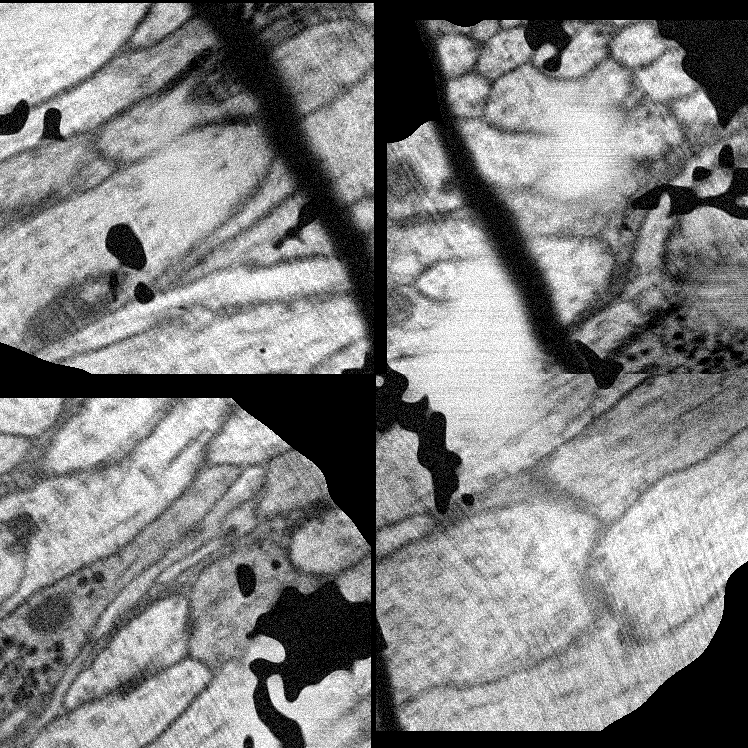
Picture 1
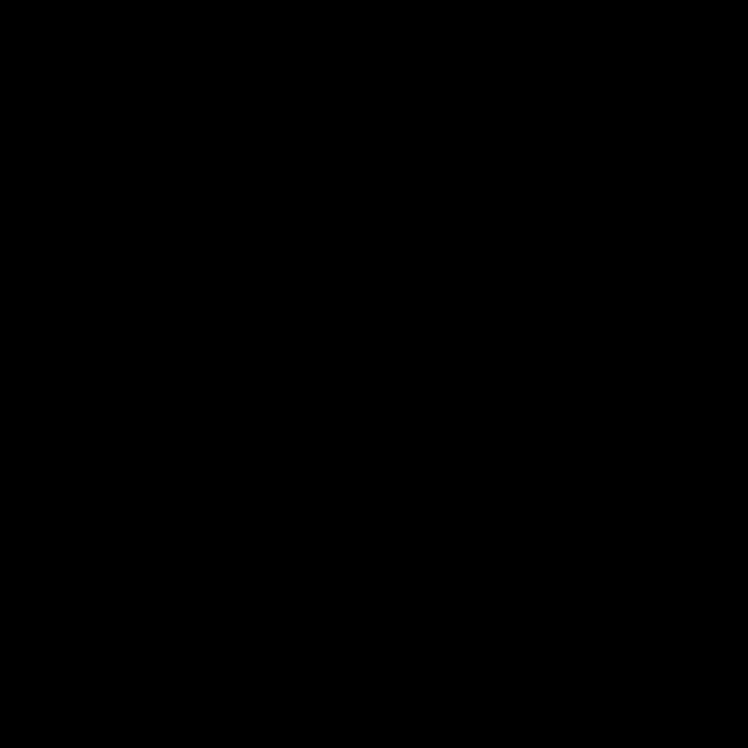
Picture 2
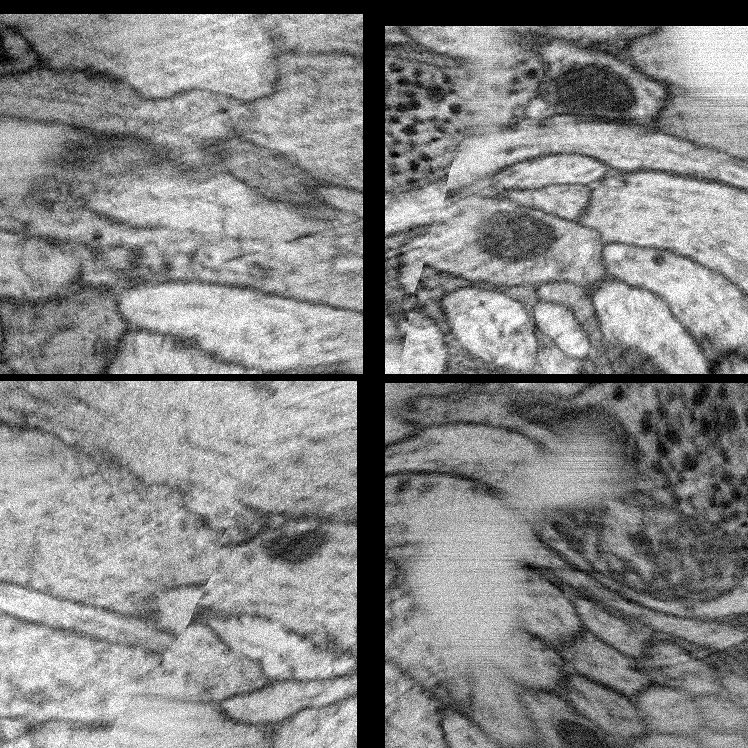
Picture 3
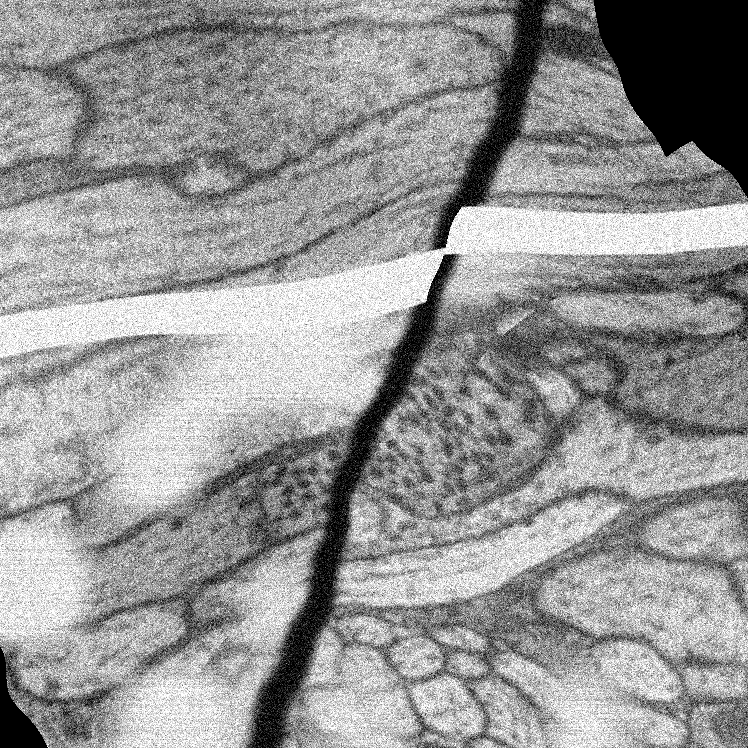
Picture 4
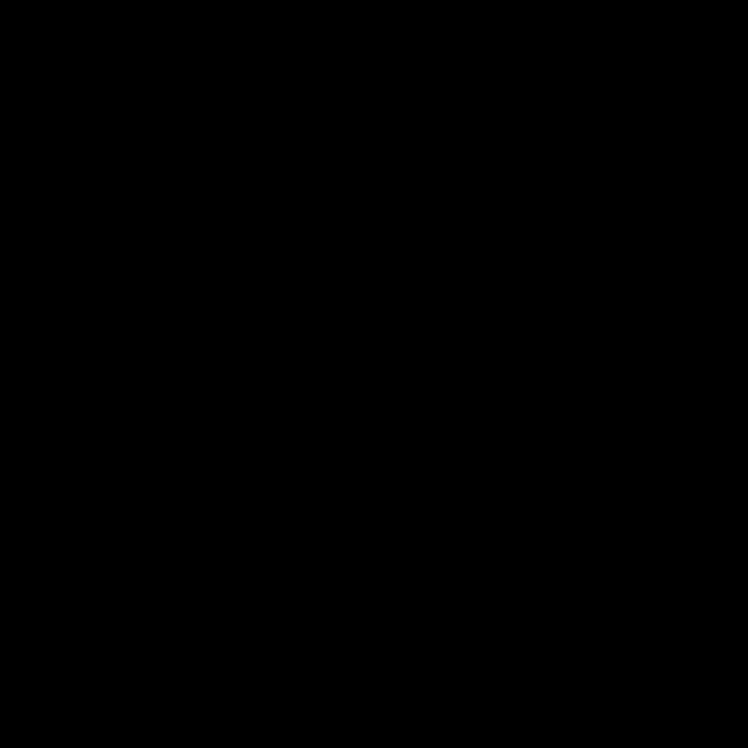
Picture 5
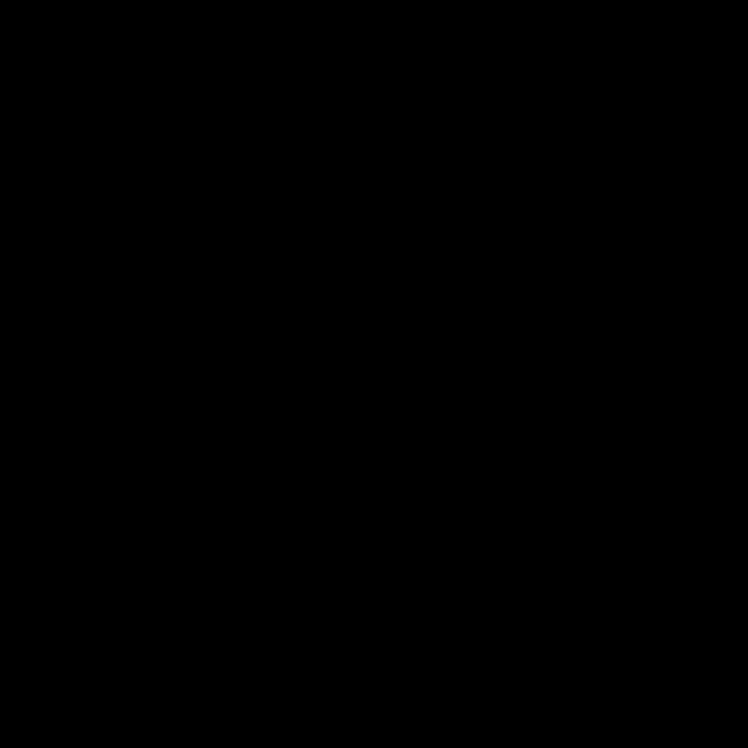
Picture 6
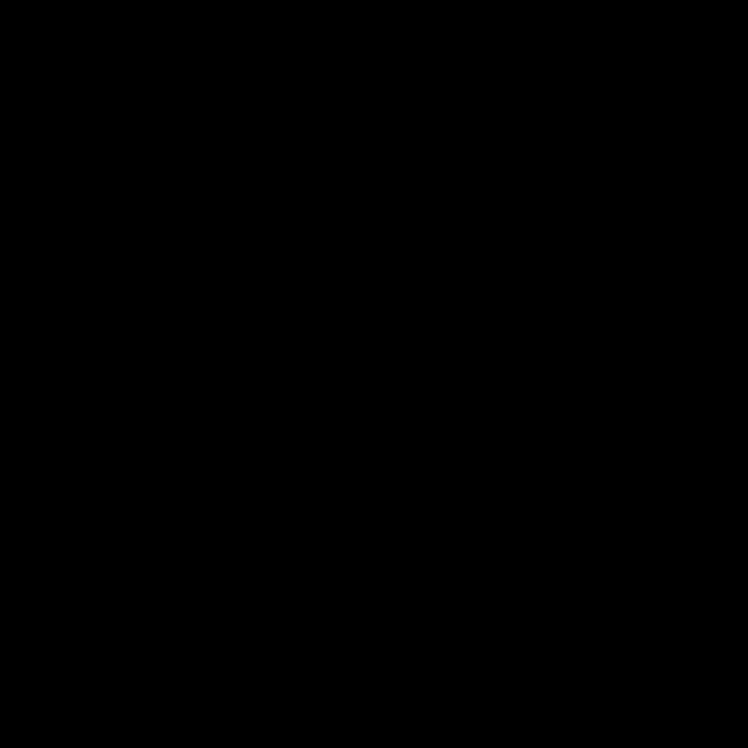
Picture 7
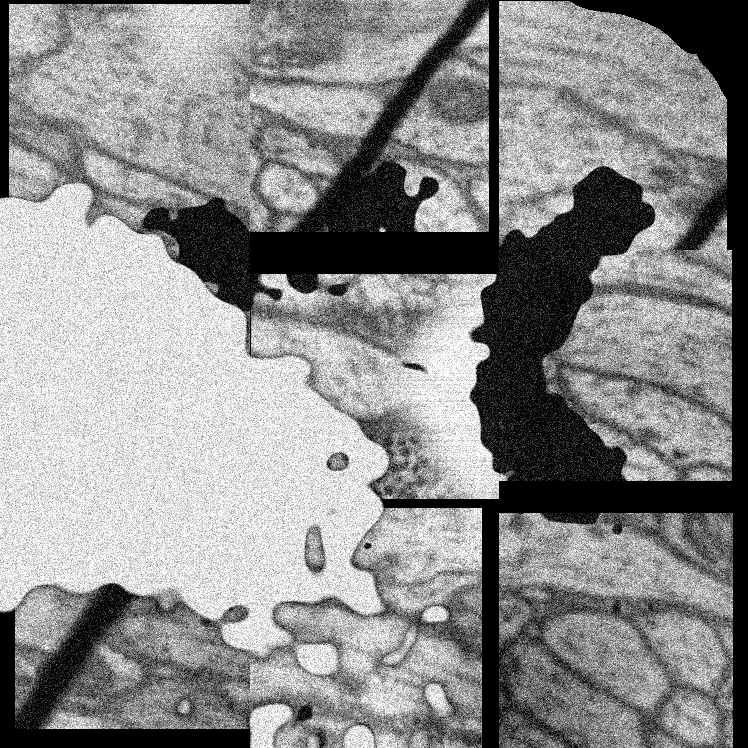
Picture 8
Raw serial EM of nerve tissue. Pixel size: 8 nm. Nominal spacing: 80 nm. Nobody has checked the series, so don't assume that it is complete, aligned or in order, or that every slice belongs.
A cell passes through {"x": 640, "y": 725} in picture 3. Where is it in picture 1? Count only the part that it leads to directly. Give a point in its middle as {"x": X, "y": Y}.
{"x": 635, "y": 45}

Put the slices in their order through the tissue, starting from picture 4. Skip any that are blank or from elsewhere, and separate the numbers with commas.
4, 8, 3, 1

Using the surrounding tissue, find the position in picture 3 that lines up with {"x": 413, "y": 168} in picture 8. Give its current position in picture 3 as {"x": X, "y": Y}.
{"x": 485, "y": 301}

